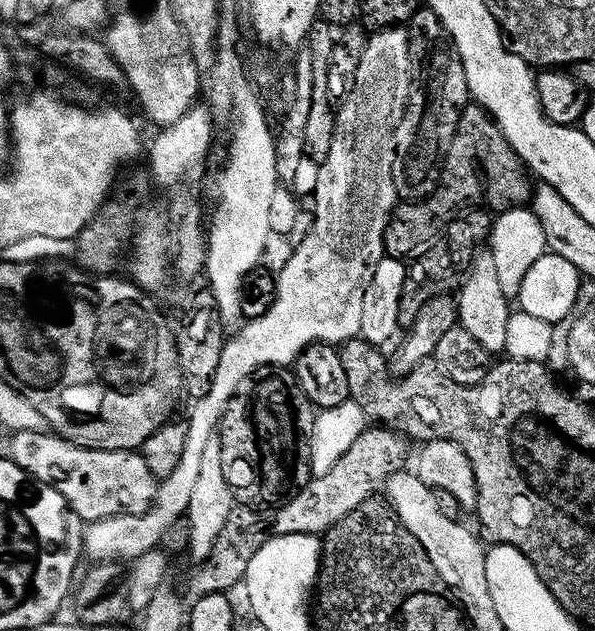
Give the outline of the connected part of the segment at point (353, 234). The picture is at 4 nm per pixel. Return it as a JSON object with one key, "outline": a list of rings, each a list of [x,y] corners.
{"outline":[[[388,27],[385,29],[376,29],[368,36],[361,59],[357,64],[356,79],[353,85],[349,88],[346,97],[343,98],[338,106],[335,115],[335,130],[333,131],[333,144],[329,147],[329,155],[325,155],[325,159],[320,164],[317,171],[317,187],[315,195],[317,197],[317,209],[310,218],[311,230],[304,235],[299,241],[299,246],[292,251],[287,257],[287,262],[283,265],[283,270],[278,270],[275,278],[275,298],[269,307],[269,311],[265,311],[265,315],[260,317],[252,317],[244,320],[242,324],[234,330],[235,333],[226,338],[223,342],[223,350],[221,351],[221,363],[217,363],[217,371],[213,375],[213,383],[209,387],[209,391],[205,391],[205,395],[194,398],[191,409],[191,414],[185,417],[187,423],[187,434],[185,435],[185,451],[181,455],[181,463],[177,463],[175,470],[169,476],[162,478],[155,487],[155,499],[151,506],[144,513],[122,513],[121,515],[113,515],[105,519],[97,519],[96,521],[88,521],[83,527],[83,548],[82,552],[87,553],[92,557],[92,562],[98,563],[101,561],[115,561],[119,557],[127,557],[126,559],[134,559],[142,555],[145,551],[156,548],[160,544],[159,540],[170,531],[175,525],[175,520],[182,518],[186,514],[189,507],[189,494],[193,491],[194,483],[197,479],[198,471],[201,467],[201,455],[205,451],[205,443],[209,443],[211,436],[218,430],[219,421],[223,418],[223,409],[227,406],[227,400],[232,397],[237,391],[237,387],[241,383],[241,379],[245,379],[253,371],[257,371],[266,365],[281,365],[284,367],[290,366],[295,358],[307,348],[308,345],[316,343],[342,343],[359,337],[359,328],[361,327],[361,311],[365,307],[365,291],[369,287],[369,283],[373,283],[373,271],[377,271],[377,263],[381,263],[381,259],[385,256],[383,248],[383,236],[387,230],[387,224],[391,218],[392,211],[395,210],[397,204],[397,194],[395,184],[393,183],[393,159],[395,158],[395,136],[391,133],[391,125],[397,127],[397,123],[403,118],[404,111],[407,110],[407,99],[411,93],[413,74],[413,48],[412,39],[409,36],[408,30],[403,27]]]}

